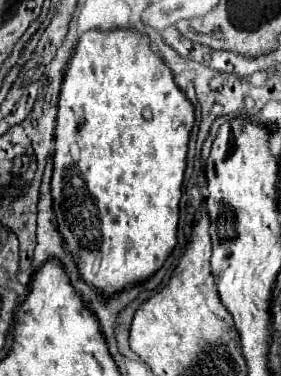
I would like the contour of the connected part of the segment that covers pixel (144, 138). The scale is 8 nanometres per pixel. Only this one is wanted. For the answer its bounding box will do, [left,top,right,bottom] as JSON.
[52,27,194,295]

